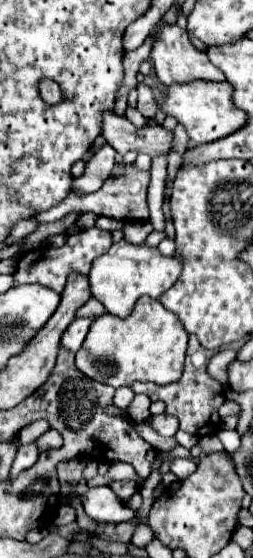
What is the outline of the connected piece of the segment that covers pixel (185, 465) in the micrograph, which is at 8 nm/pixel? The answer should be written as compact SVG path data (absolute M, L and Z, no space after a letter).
M175 459L173 463L171 463L171 471L179 477L179 479L185 479L185 477L189 477L193 471L195 471L195 461L193 459Z

